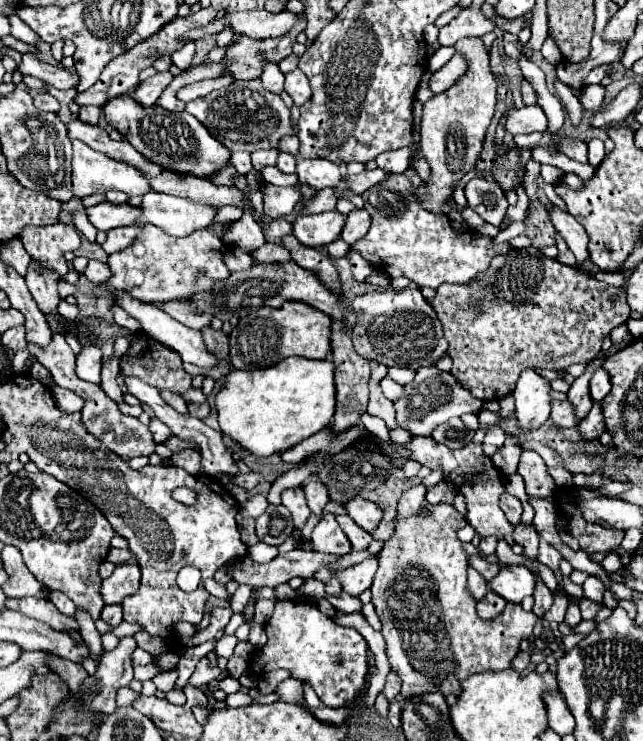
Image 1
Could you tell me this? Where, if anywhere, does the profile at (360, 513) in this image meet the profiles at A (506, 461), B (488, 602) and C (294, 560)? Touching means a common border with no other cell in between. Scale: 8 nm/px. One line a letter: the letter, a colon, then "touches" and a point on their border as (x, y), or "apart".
A: apart
B: apart
C: apart

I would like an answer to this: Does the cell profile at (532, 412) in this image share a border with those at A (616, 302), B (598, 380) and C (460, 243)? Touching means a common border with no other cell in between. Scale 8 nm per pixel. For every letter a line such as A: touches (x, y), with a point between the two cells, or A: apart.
A: touches (520, 374)
B: apart
C: apart

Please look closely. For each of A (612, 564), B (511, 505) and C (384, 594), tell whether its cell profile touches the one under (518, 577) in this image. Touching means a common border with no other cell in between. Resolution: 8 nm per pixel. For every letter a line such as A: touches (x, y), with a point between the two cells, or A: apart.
A: apart
B: apart
C: touches (513, 602)

